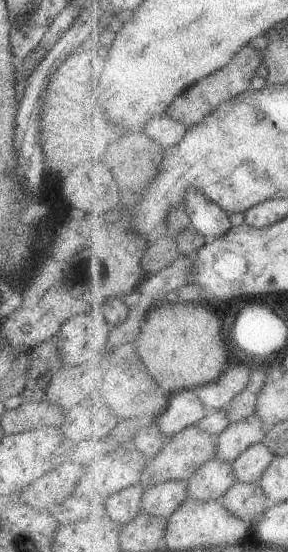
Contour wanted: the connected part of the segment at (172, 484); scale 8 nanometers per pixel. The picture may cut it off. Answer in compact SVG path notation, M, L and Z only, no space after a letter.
M169 481L155 485L145 495L145 511L157 517L175 515L189 499L189 481Z

